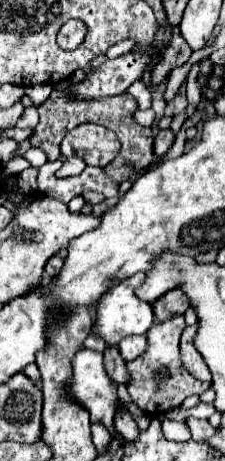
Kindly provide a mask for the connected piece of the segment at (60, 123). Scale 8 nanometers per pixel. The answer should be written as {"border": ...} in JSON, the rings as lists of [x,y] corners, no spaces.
{"border":[[[55,92],[37,110],[39,110],[39,124],[35,126],[35,134],[29,140],[31,140],[31,146],[45,150],[49,160],[59,158],[59,144],[63,140],[63,134],[67,134],[69,130],[73,130],[79,124],[95,123],[111,128],[117,134],[117,138],[121,140],[121,154],[105,168],[105,172],[115,182],[121,184],[123,180],[129,180],[135,172],[145,170],[145,168],[149,168],[151,164],[157,162],[157,158],[153,154],[153,140],[155,140],[153,132],[151,132],[151,128],[143,128],[135,122],[133,114],[137,110],[137,102],[131,94],[119,94],[115,98],[103,98],[103,100],[97,100],[97,102],[79,102],[79,100],[65,98],[59,92]]]}

